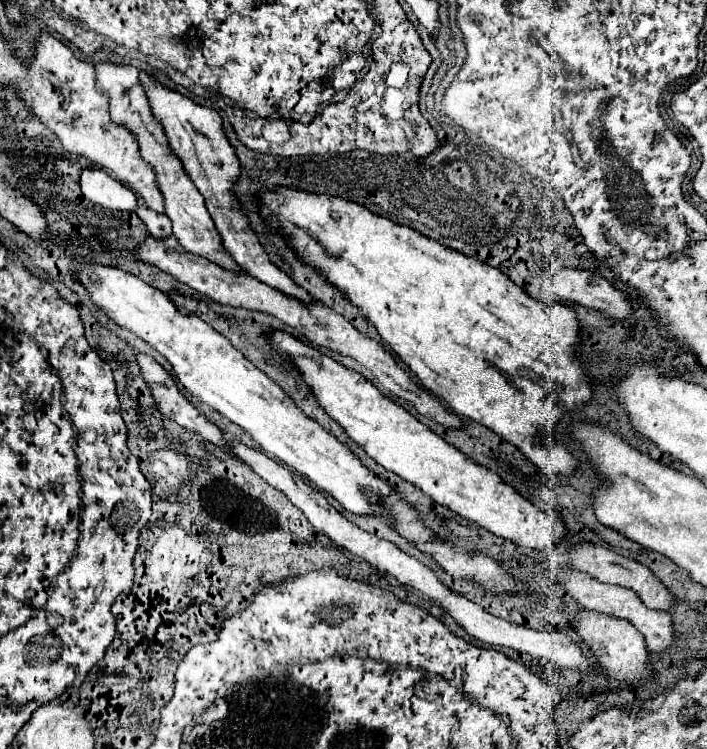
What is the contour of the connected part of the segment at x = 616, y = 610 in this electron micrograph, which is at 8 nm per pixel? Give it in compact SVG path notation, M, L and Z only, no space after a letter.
M563 567L563 569L557 573L557 583L559 583L559 585L565 589L565 593L567 593L575 603L579 603L581 607L631 621L631 623L635 625L635 629L645 637L645 643L647 643L647 649L649 649L649 651L661 653L661 651L665 651L665 649L671 645L671 641L673 641L671 615L669 615L667 611L647 609L647 607L641 603L641 599L639 599L631 589L625 589L625 587L619 587L619 585L601 583L601 581L593 579L589 573L583 573L583 571L577 571L577 569L569 569L569 567Z

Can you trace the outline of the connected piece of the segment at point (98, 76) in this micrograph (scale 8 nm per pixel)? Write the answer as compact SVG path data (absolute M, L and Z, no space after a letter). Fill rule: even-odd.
M99 61L99 63L95 63L95 85L109 99L111 119L117 125L123 125L125 129L129 129L133 133L133 137L139 143L141 159L151 165L157 185L159 185L159 191L161 191L161 197L163 197L165 215L173 223L173 235L177 237L179 245L193 255L201 255L221 267L239 271L239 265L233 259L229 259L229 253L221 253L223 245L221 245L219 233L213 225L213 219L209 217L209 213L205 209L201 193L197 191L197 187L193 185L189 175L185 173L181 161L177 161L177 157L173 157L173 151L169 149L169 145L165 141L165 133L163 133L161 125L157 125L157 121L153 119L151 109L147 105L145 91L139 85L139 71L131 65L115 65L111 61Z

